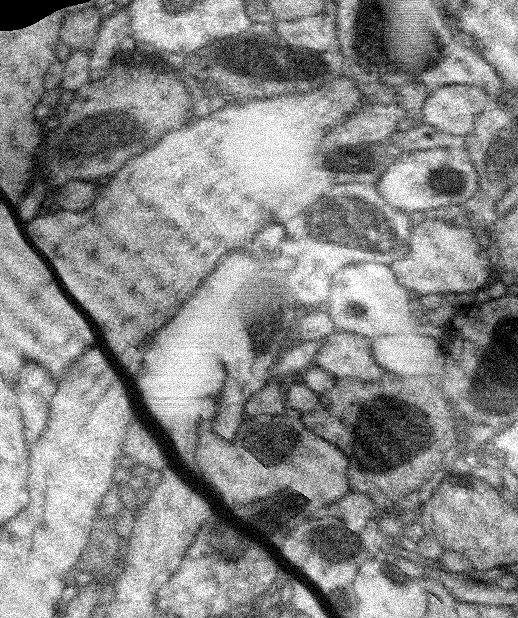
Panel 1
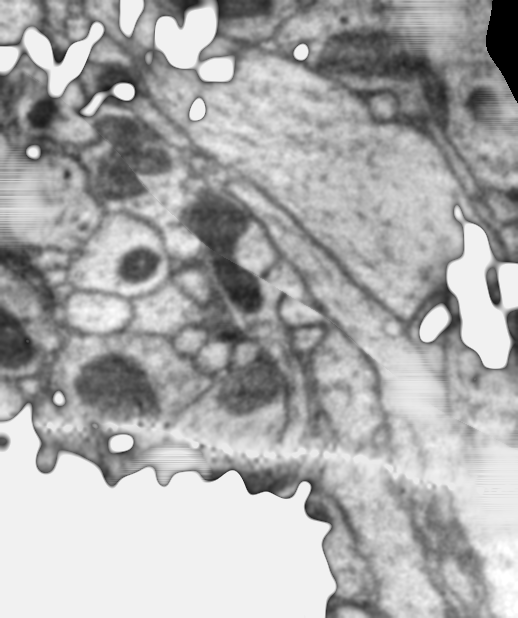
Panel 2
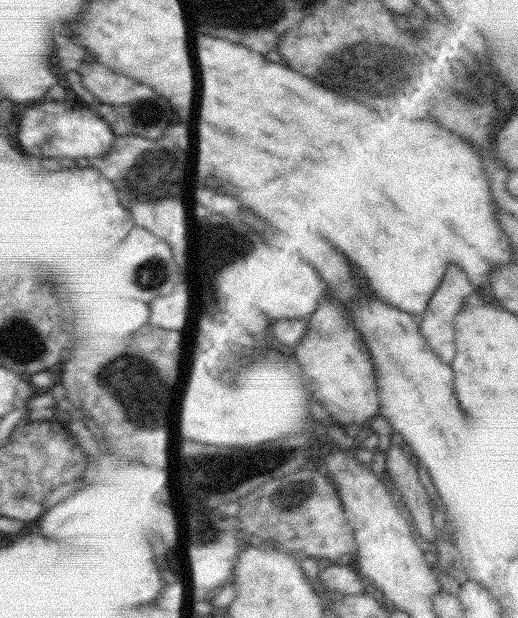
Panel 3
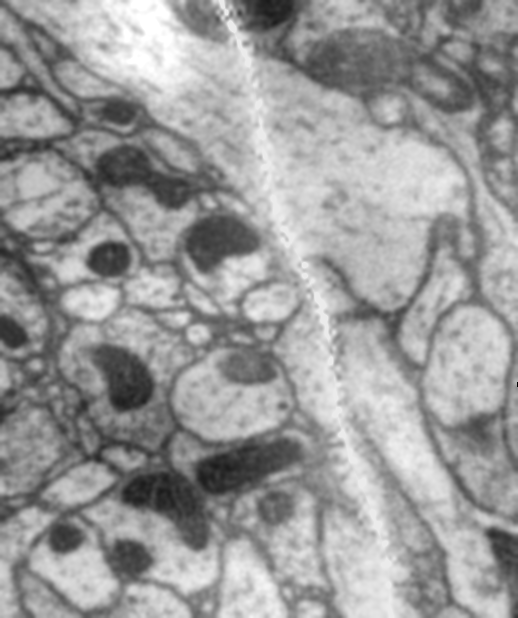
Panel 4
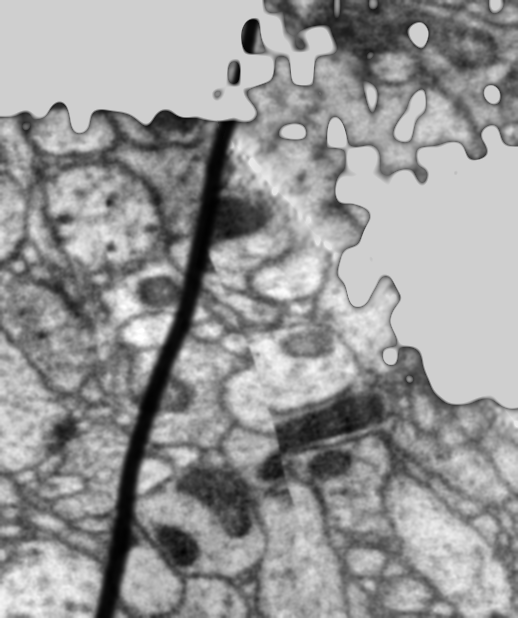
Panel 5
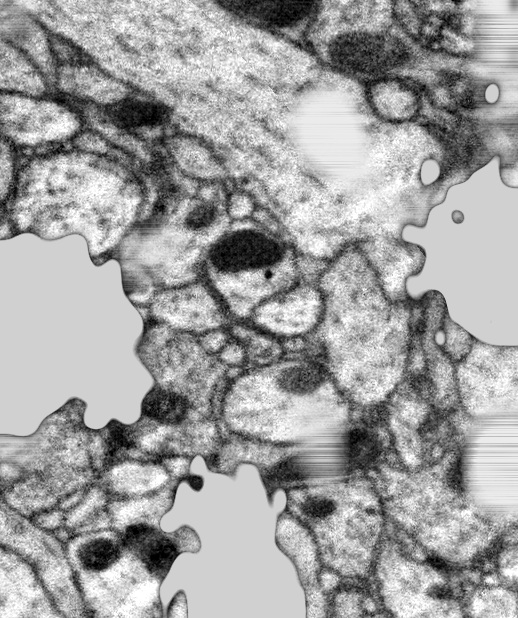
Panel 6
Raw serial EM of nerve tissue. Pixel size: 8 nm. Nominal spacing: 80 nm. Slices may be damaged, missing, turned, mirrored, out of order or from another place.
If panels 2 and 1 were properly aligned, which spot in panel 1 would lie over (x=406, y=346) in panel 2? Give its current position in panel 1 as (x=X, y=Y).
(x=63, y=396)

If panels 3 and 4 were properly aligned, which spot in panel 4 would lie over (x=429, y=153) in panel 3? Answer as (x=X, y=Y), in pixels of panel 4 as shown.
(x=411, y=155)

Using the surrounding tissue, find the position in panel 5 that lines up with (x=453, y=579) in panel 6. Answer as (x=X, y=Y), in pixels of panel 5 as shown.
(x=495, y=537)

